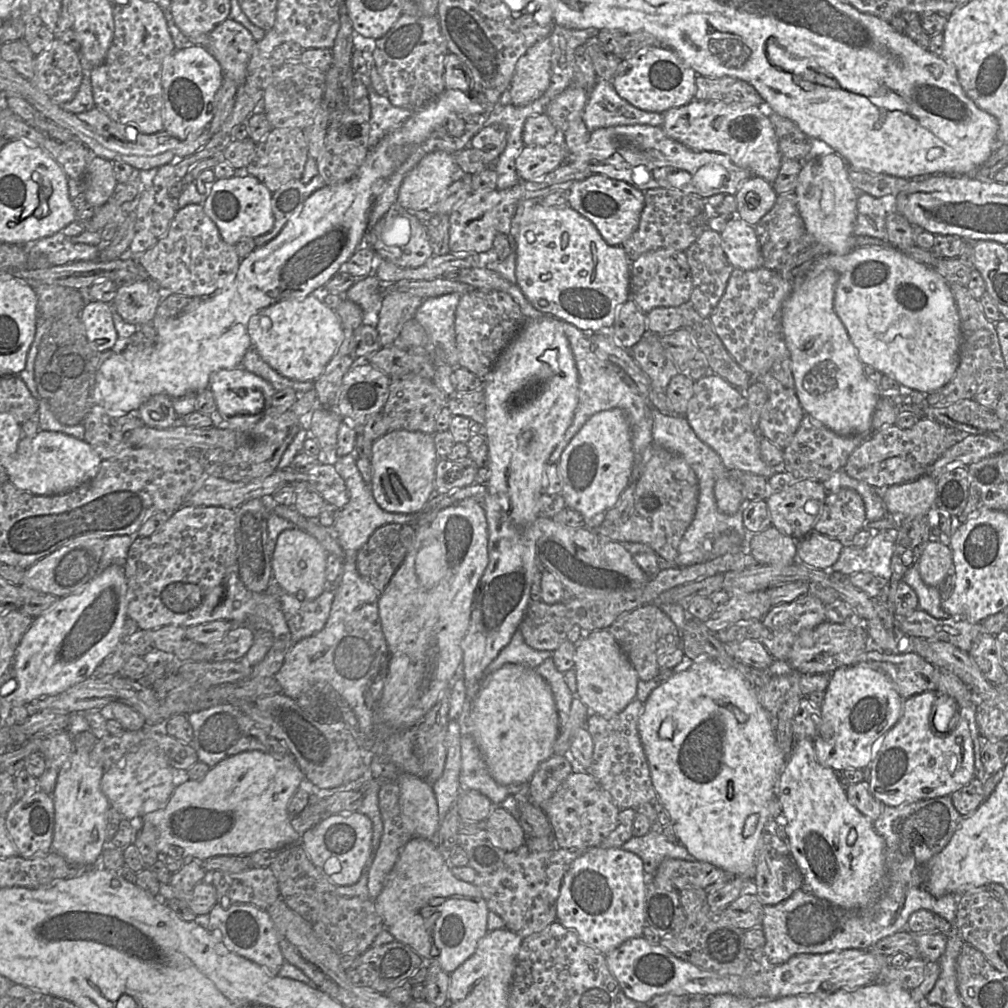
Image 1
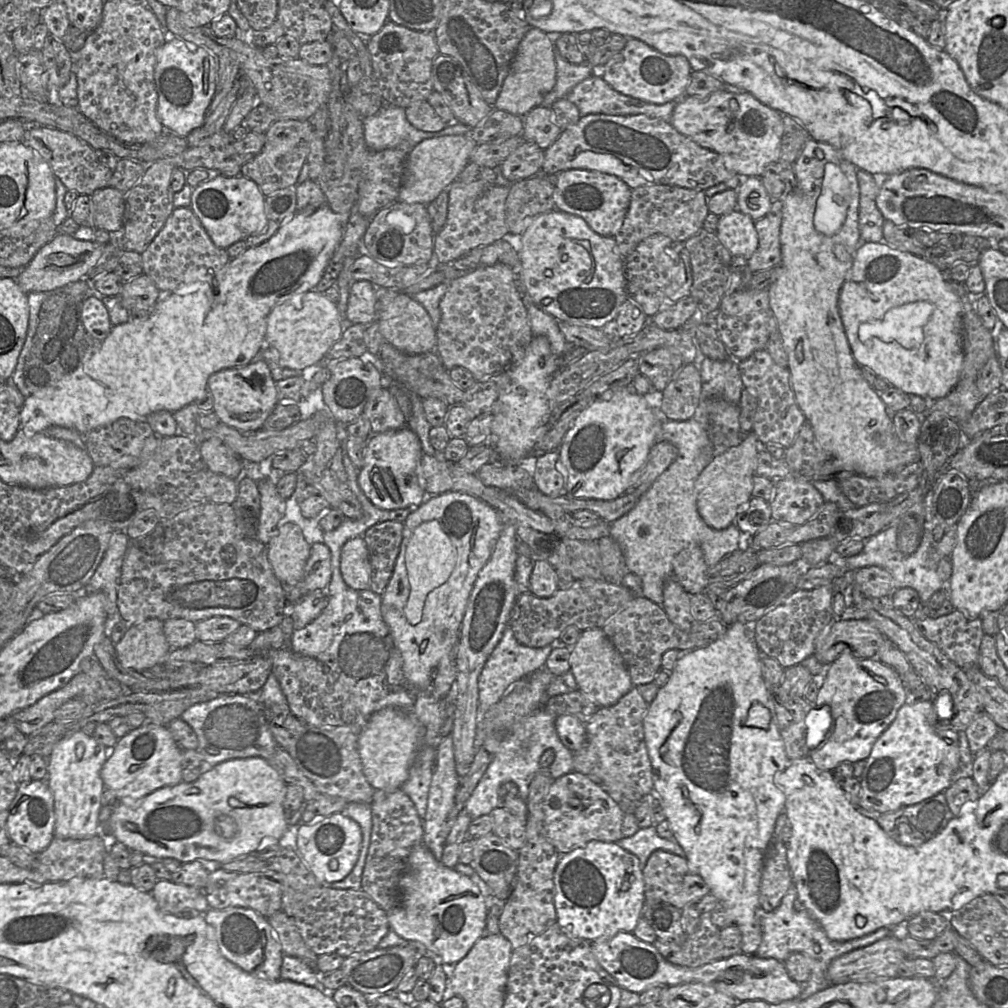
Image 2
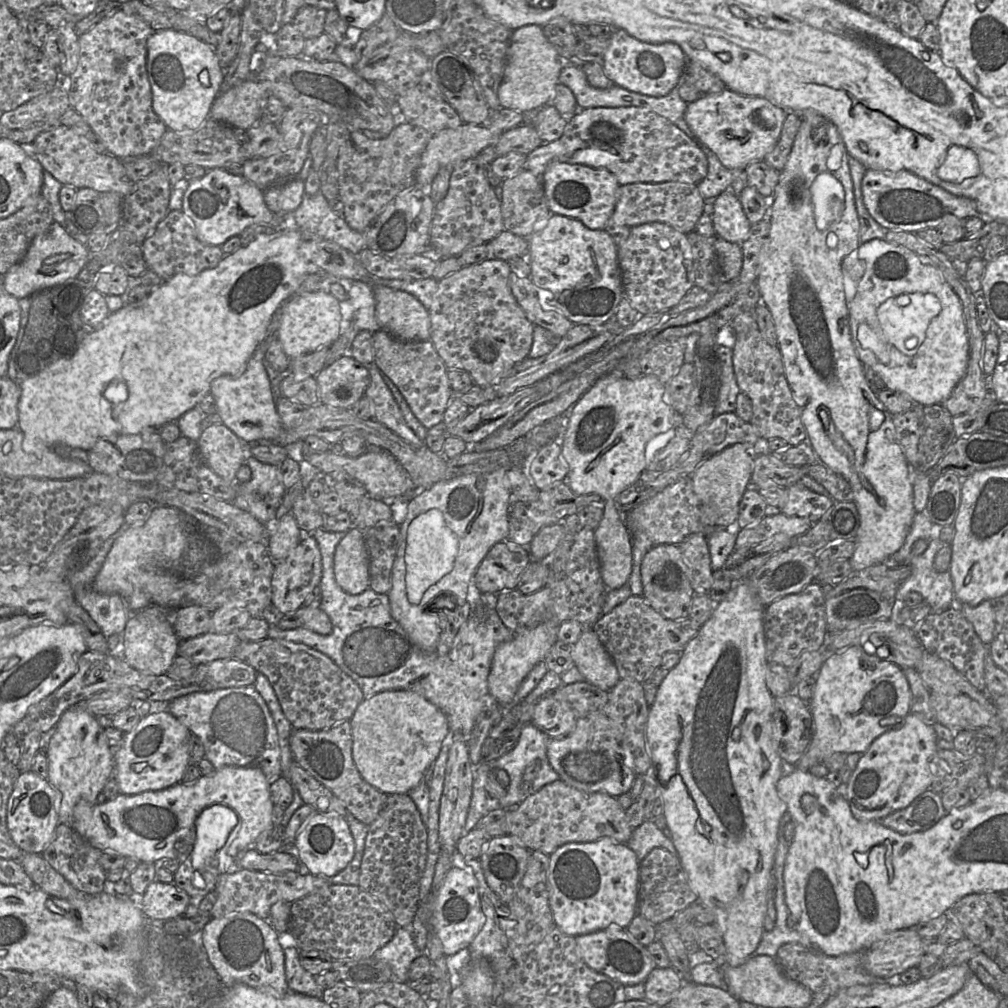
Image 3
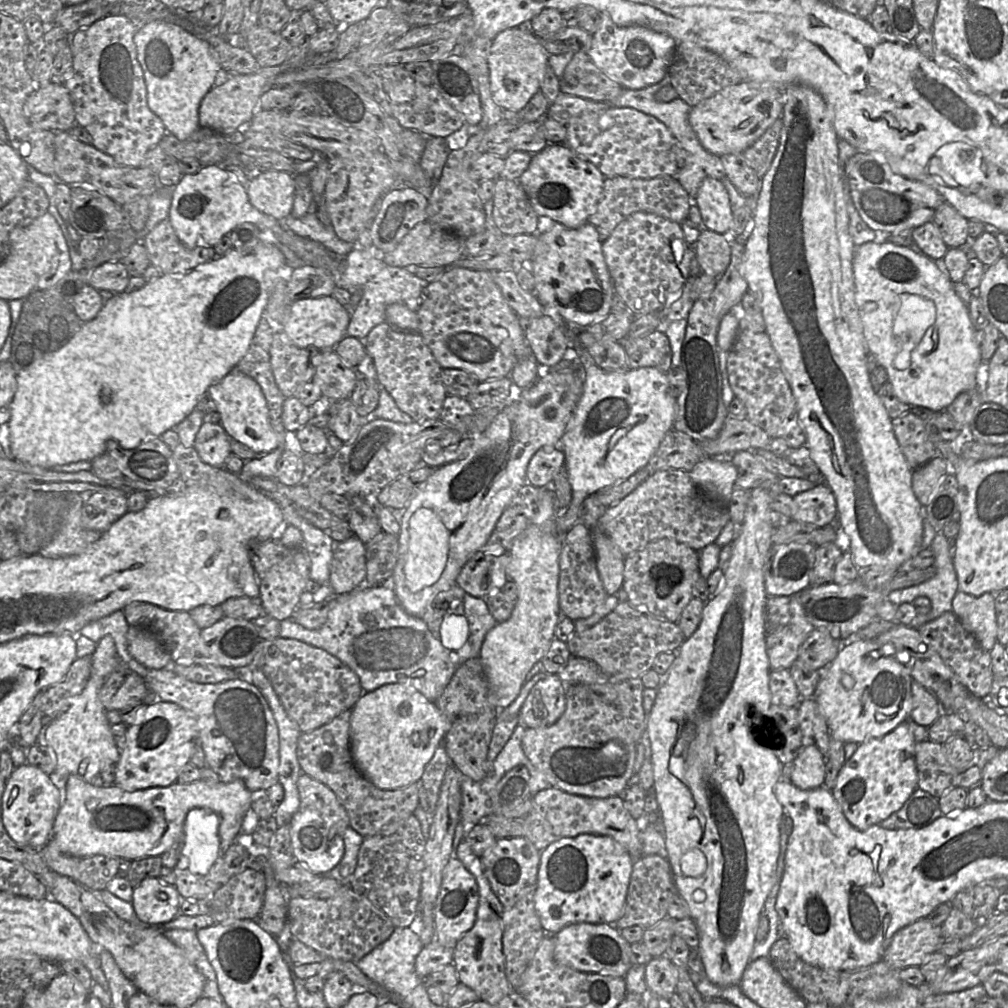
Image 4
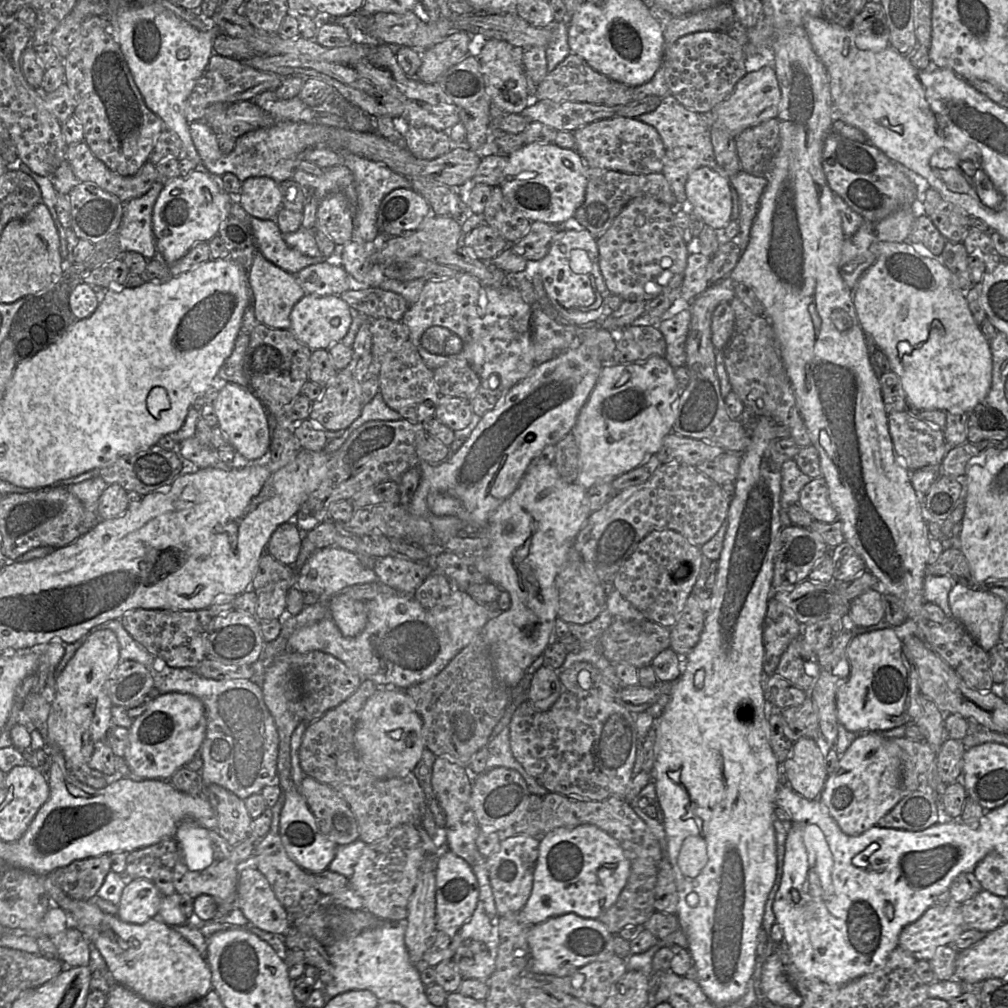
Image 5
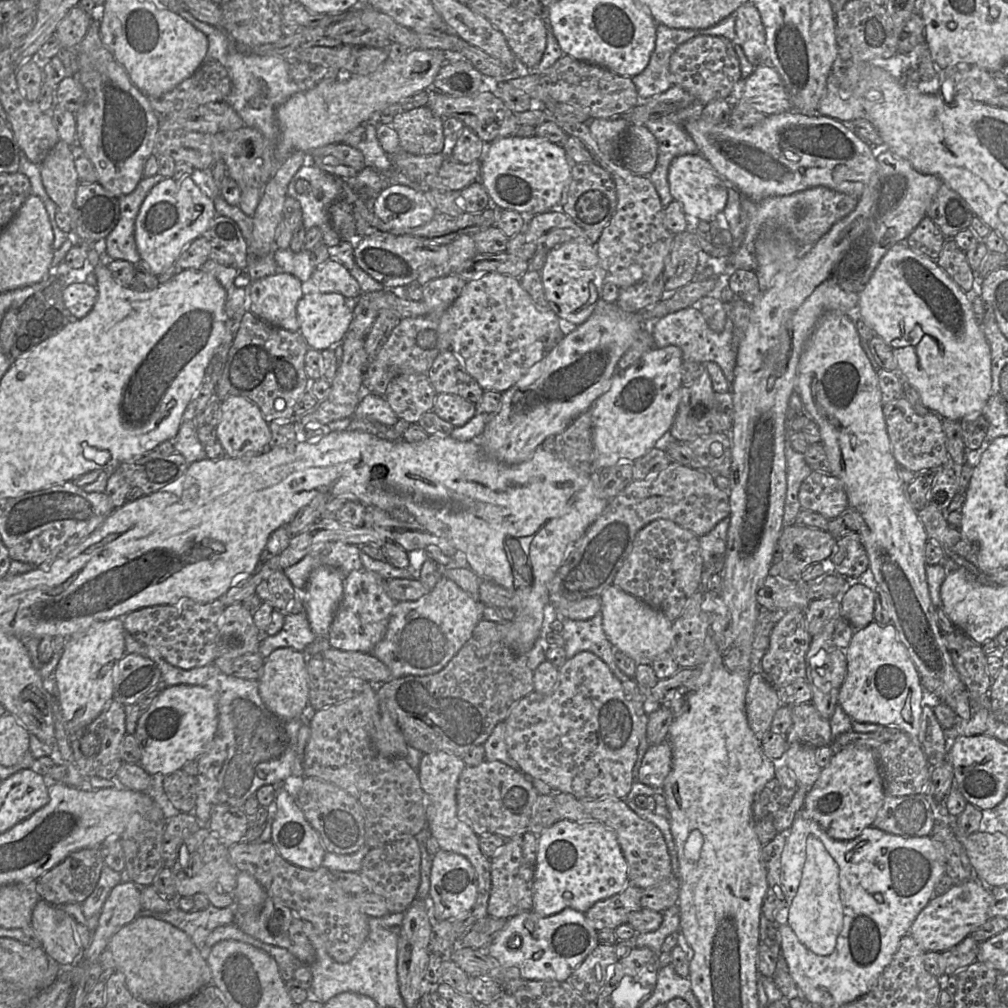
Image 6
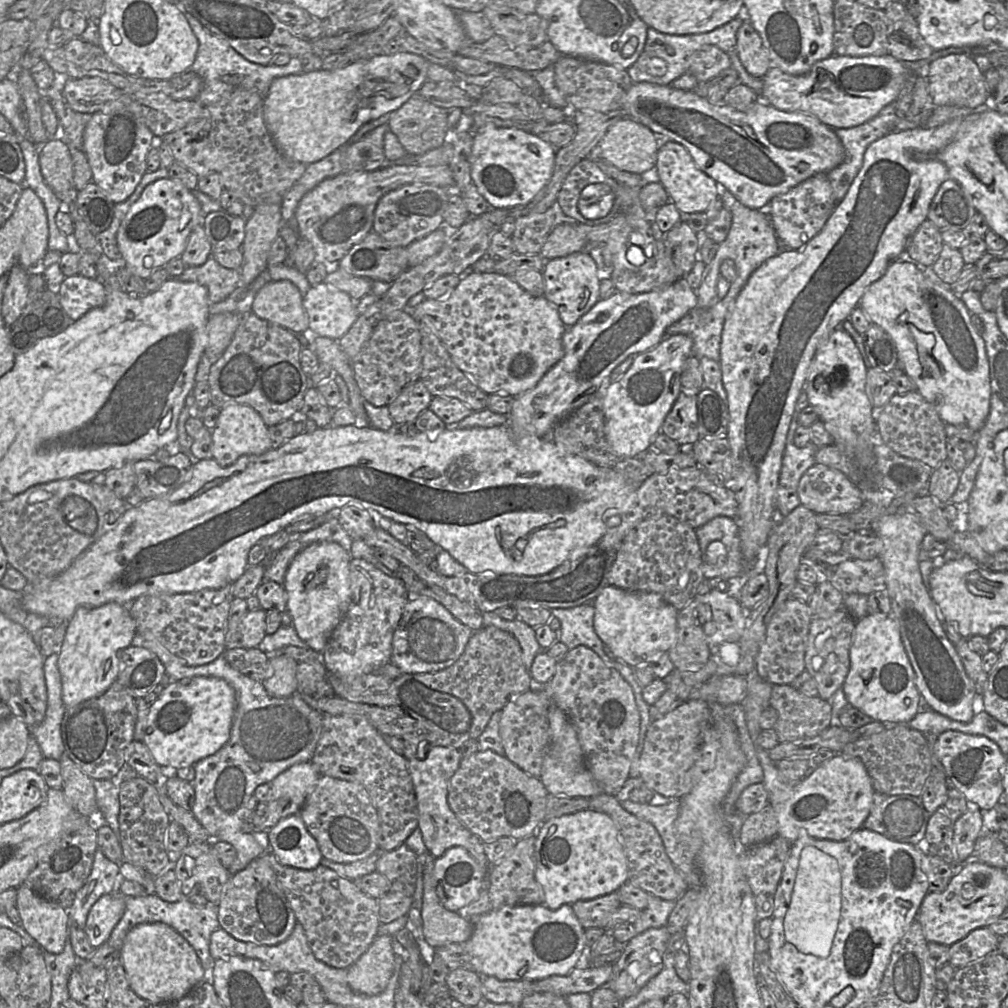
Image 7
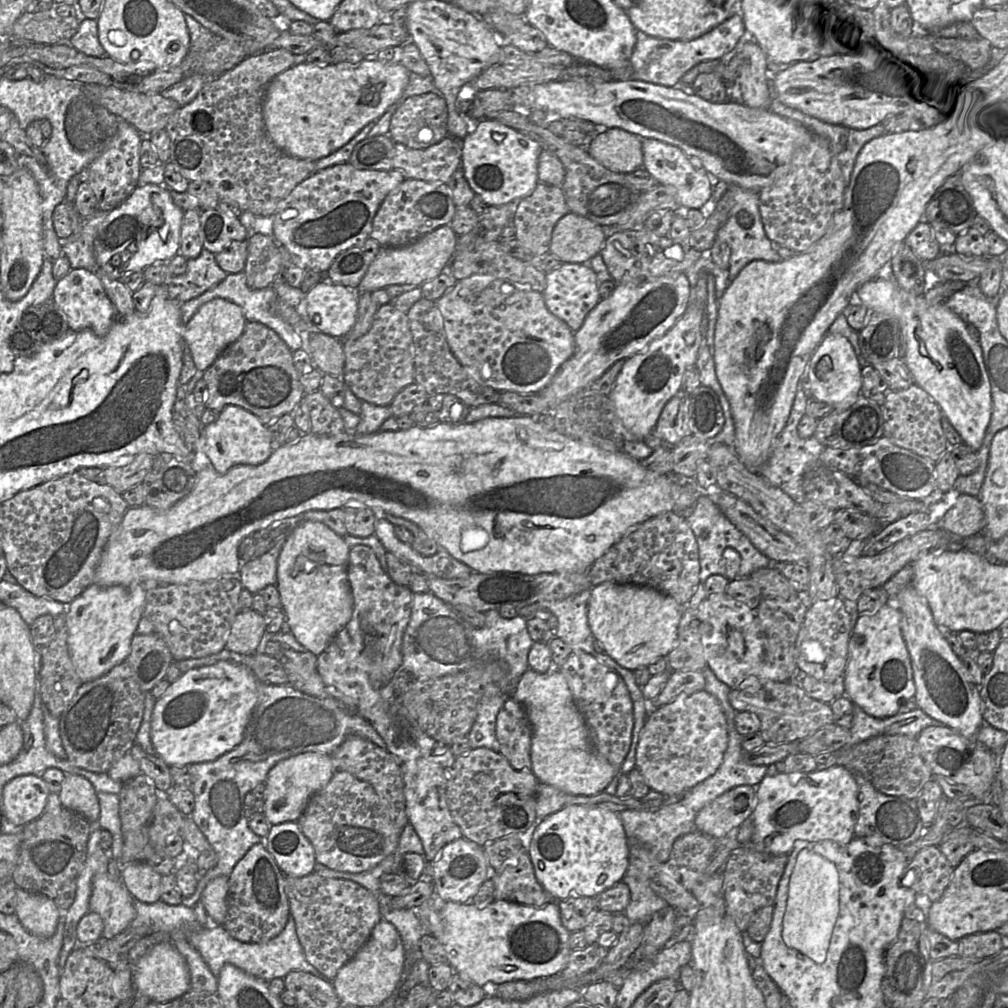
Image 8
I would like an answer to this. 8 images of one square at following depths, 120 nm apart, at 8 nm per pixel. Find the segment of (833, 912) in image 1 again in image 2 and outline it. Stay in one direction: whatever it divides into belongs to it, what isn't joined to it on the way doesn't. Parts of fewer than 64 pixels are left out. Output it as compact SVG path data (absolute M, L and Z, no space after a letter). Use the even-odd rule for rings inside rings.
M942 792L914 805L877 814L876 823L899 844L917 847L941 833L954 817ZM791 886L782 897L779 905L773 911L761 913L760 925L762 939L756 955L761 958L774 958L784 961L794 952L801 952L811 958L812 975L806 981L798 982L801 986L801 994L798 999L806 999L809 996L829 987L831 982L827 978L827 969L832 960L854 949L862 948L875 943L888 936L896 928L882 927L862 937L847 941L834 941L827 937L821 925L799 903L797 891Z

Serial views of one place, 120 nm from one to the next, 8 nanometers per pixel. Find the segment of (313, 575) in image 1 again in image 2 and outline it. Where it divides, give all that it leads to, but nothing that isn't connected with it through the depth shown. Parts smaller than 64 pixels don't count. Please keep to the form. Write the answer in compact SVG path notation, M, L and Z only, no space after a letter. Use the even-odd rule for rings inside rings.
M283 522L267 548L268 560L280 582L290 586L299 583L311 551L302 529L294 523Z

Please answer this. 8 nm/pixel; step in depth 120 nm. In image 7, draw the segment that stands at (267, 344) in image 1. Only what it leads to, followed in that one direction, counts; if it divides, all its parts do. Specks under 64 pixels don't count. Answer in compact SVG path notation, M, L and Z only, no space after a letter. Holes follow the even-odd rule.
M322 282L311 286L302 304L310 333L336 341L348 332L359 316L355 300L346 292Z

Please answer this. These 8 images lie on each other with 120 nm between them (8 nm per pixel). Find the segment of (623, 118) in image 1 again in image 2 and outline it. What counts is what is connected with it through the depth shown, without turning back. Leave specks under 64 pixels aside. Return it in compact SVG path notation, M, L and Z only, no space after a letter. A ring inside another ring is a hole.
M591 75L578 83L567 95L579 109L580 115L637 115L644 114L670 123L679 100L664 104L649 103L624 95L613 89L600 75Z

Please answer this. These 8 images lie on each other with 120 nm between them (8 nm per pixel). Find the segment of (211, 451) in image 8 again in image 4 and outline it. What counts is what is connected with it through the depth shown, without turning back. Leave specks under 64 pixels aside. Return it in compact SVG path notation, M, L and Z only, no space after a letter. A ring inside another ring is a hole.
M234 369L211 385L208 394L221 415L221 425L231 438L245 444L257 454L267 454L279 446L278 436L271 426L266 398L252 377Z

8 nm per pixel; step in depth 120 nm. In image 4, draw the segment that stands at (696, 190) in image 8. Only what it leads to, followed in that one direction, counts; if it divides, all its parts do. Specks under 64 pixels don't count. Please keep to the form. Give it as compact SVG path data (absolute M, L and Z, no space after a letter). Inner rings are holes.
M705 178L698 189L696 203L706 229L722 235L731 233L733 210L722 180Z

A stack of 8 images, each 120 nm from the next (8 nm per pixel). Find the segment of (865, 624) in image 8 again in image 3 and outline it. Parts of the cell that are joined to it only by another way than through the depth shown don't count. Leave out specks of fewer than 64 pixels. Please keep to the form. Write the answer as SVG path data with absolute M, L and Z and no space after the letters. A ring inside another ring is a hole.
M857 646L828 654L817 673L817 681L811 701L812 737L796 769L807 771L811 766L836 752L863 754L880 735L900 727L910 712L911 691L904 671L894 663L870 656Z

